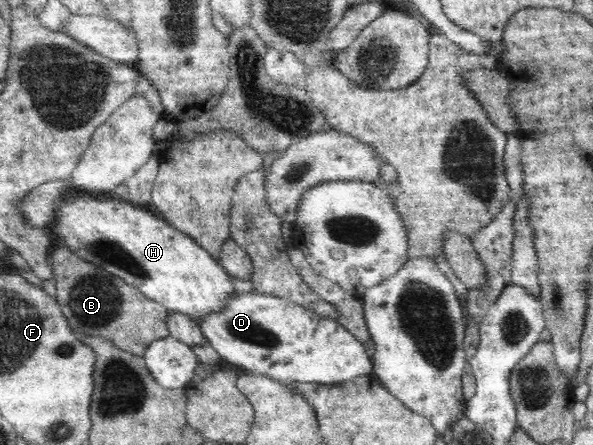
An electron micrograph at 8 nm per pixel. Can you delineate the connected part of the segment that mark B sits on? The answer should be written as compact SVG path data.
M64 246L52 248L49 255L53 260L51 267L56 280L56 301L75 333L109 338L123 351L139 356L144 355L150 343L170 335L166 326L170 312L161 303L145 297L138 287L88 263Z

